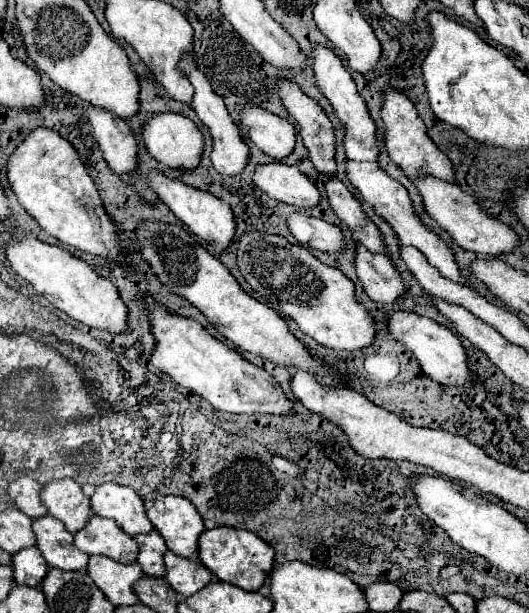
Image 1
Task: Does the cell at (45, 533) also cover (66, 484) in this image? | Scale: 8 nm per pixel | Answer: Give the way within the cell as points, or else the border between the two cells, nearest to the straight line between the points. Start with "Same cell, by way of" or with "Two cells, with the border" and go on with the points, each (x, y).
Two cells, with the border (48, 515), (54, 516), (54, 518), (61, 520), (66, 525), (66, 530), (74, 534)

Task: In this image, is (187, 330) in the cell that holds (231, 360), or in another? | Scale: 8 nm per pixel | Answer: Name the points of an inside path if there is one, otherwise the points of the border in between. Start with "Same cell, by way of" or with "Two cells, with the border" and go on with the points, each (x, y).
Same cell, by way of (209, 343)

